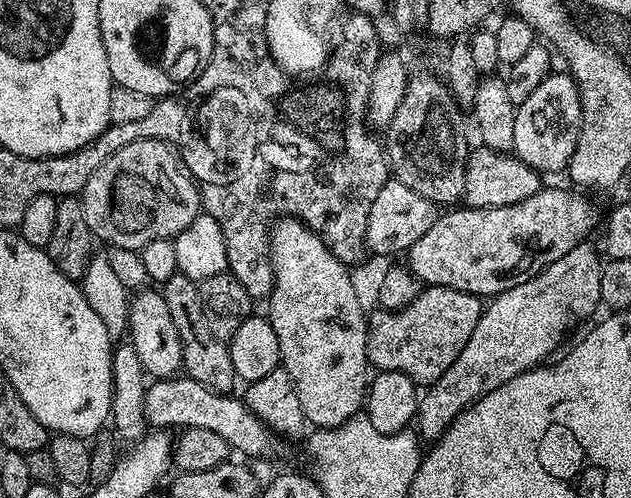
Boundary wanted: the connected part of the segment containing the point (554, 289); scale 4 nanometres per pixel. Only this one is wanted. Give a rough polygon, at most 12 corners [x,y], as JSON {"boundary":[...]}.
{"boundary":[[588,242],[487,301],[419,397],[439,440],[463,408],[541,367],[601,307]]}

